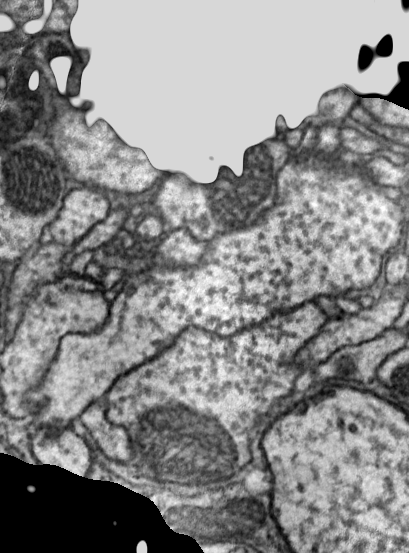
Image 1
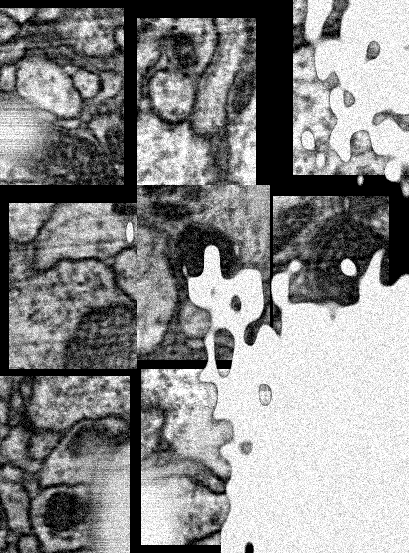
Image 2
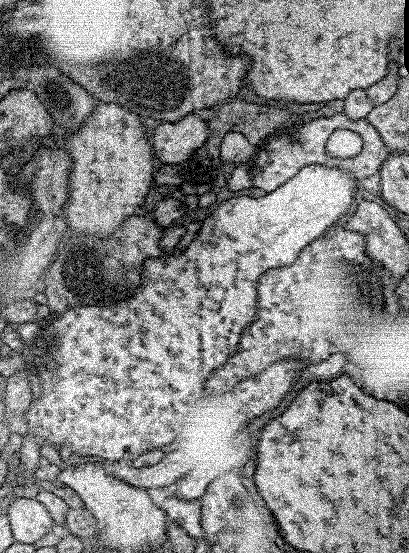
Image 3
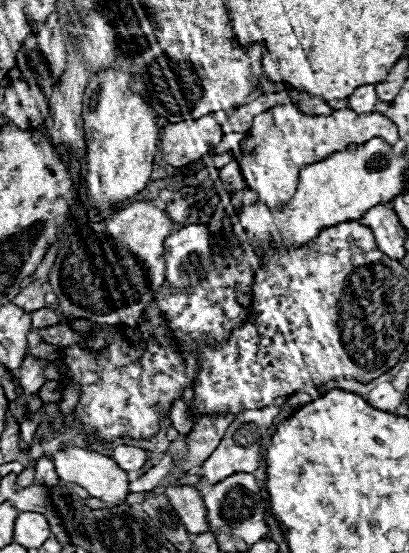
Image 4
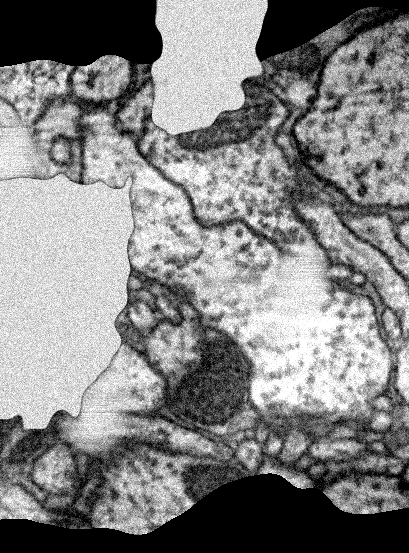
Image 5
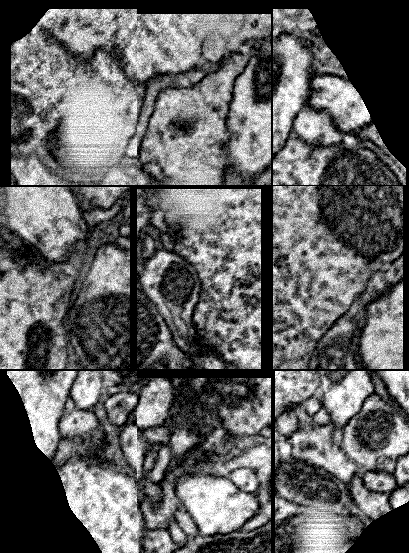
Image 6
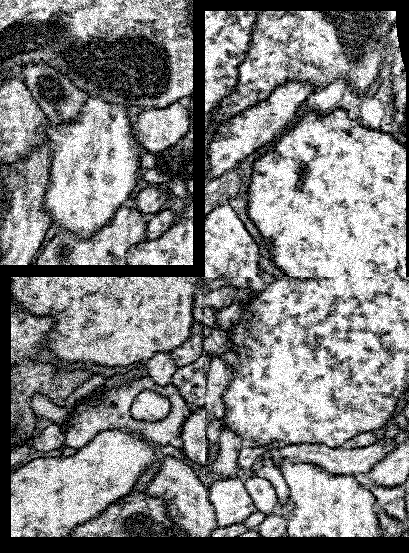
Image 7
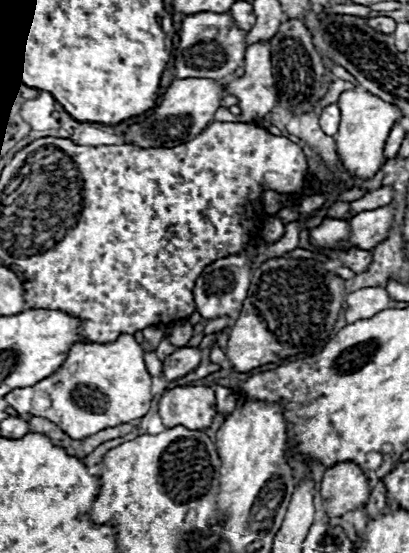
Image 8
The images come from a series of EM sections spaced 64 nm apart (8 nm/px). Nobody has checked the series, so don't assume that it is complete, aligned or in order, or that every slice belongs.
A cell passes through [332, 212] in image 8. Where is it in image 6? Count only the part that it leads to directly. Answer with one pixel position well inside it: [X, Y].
[156, 435]

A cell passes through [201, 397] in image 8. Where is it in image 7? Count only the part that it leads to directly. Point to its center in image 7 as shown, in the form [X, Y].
[160, 128]

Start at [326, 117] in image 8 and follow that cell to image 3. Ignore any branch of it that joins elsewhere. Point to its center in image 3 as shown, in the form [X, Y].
[154, 457]

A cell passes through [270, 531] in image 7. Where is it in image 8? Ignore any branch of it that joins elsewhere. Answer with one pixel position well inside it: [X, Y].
[386, 25]

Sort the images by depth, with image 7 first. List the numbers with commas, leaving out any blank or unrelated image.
7, 3, 5, 1, 4, 2, 6, 8

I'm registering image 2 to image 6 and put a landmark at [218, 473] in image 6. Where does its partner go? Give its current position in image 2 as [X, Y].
[66, 57]

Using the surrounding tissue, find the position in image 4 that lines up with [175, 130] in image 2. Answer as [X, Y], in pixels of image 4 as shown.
[34, 135]

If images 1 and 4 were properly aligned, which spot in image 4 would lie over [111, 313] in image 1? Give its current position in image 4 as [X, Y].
[268, 200]

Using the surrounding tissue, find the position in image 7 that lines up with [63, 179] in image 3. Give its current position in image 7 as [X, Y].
[51, 167]

